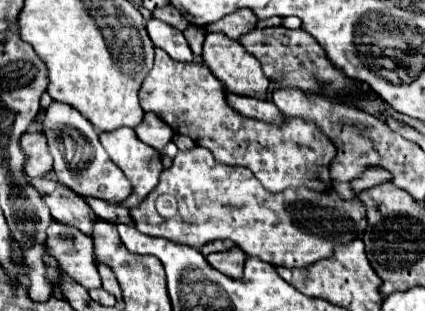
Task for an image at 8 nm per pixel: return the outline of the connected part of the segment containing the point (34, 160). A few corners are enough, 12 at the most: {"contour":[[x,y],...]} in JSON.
{"contour":[[41,132],[23,134],[25,174],[41,178],[53,168]]}

